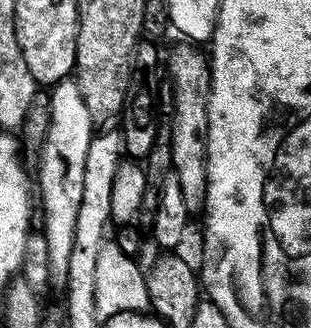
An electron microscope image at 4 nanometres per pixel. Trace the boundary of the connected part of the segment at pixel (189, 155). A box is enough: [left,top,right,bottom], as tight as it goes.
[165,41,211,212]

